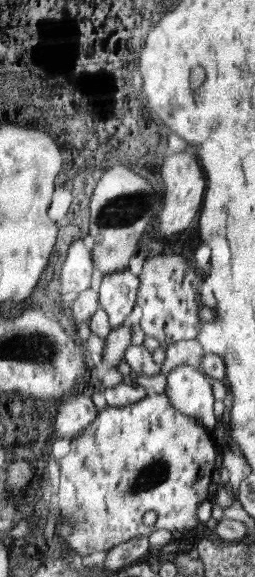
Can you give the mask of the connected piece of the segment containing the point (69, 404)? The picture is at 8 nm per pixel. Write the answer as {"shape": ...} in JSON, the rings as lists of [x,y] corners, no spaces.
{"shape":[[[83,393],[63,397],[57,411],[55,435],[58,439],[75,439],[99,414],[92,398]]]}

